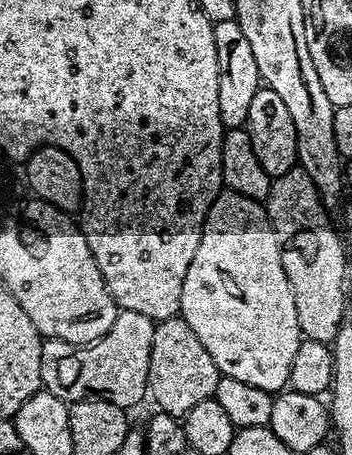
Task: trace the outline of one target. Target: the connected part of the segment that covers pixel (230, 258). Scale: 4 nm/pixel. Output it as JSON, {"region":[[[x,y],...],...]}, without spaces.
{"region":[[[229,190],[218,193],[206,215],[192,266],[188,266],[188,274],[184,274],[180,306],[182,320],[192,326],[196,338],[200,338],[200,346],[208,350],[221,375],[248,382],[248,386],[260,386],[260,390],[271,394],[289,385],[292,358],[296,358],[296,350],[300,350],[304,337],[300,318],[296,318],[296,298],[292,298],[292,286],[288,286],[288,274],[284,274],[280,246],[270,227],[270,215],[259,201]]]}

